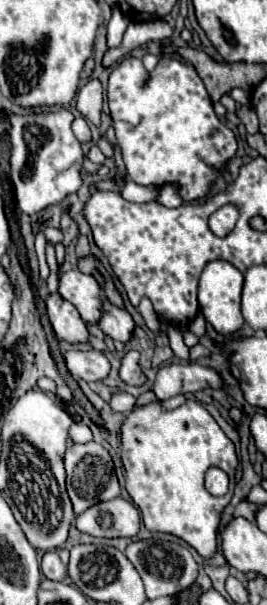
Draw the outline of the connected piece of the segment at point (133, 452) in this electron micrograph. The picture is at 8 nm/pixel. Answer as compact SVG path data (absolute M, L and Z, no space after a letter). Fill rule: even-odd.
M186 400L170 412L158 404L134 408L120 434L126 488L140 510L146 530L182 538L202 558L212 558L216 554L216 534L222 512L234 492L238 456L232 440L196 400ZM212 466L224 470L230 478L230 490L220 498L212 496L204 486L204 474Z

